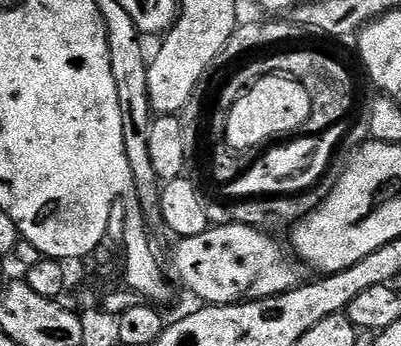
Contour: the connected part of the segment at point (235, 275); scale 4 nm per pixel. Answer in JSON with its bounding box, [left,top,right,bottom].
[172,225,303,307]

